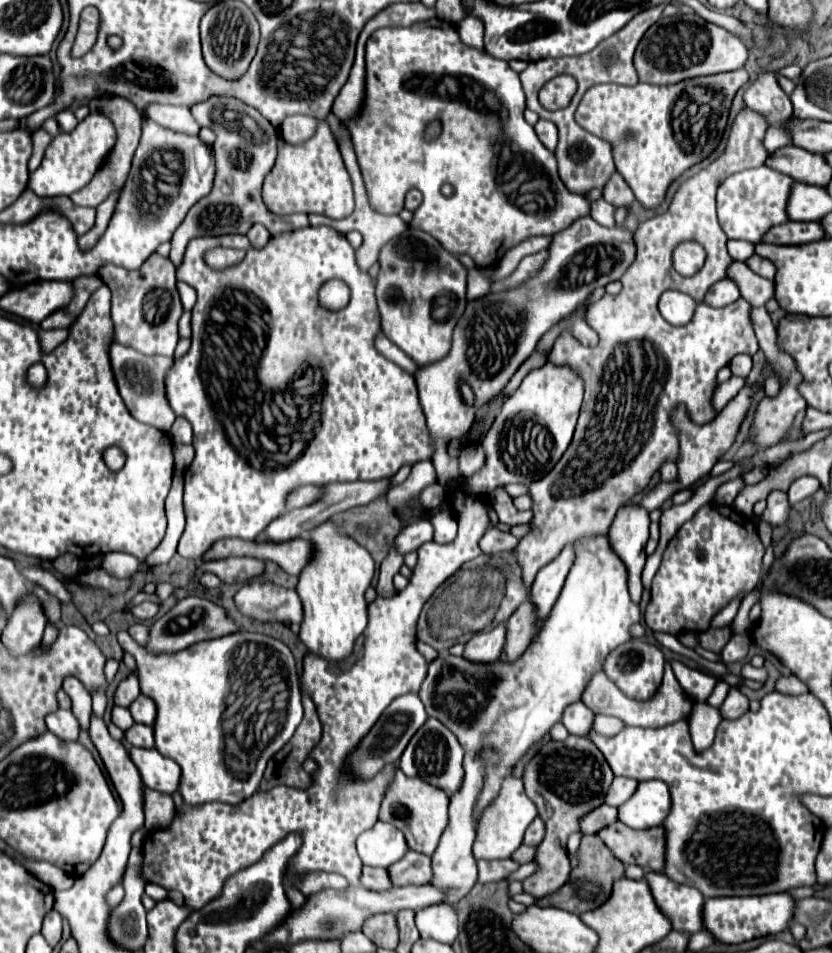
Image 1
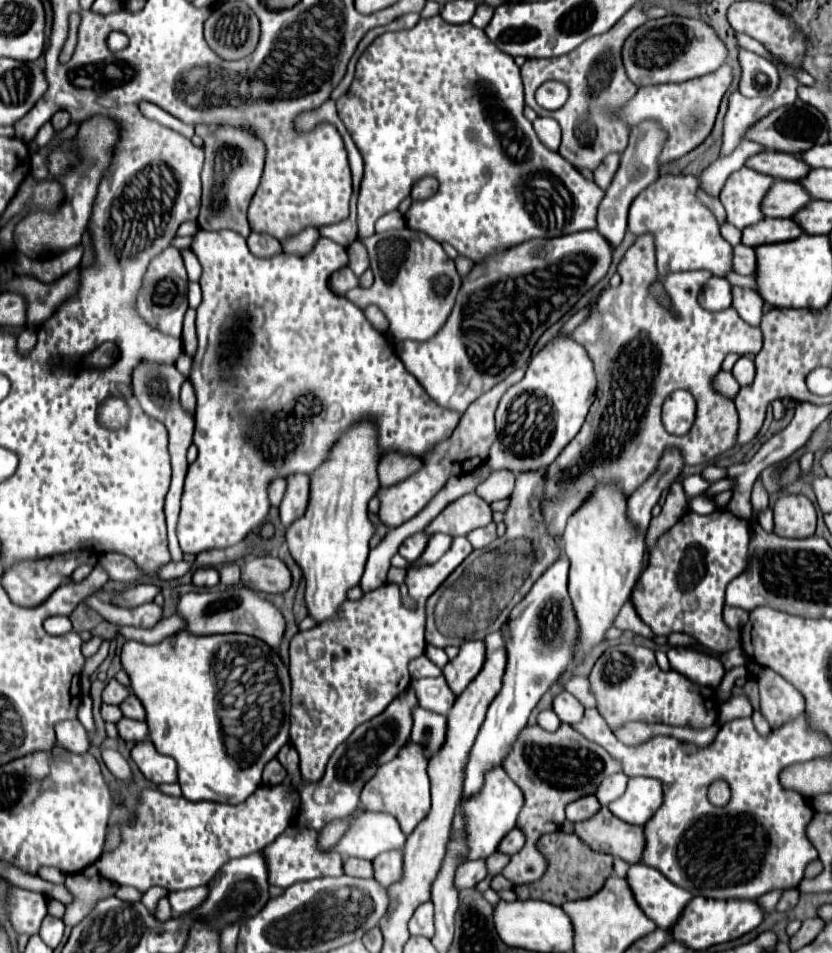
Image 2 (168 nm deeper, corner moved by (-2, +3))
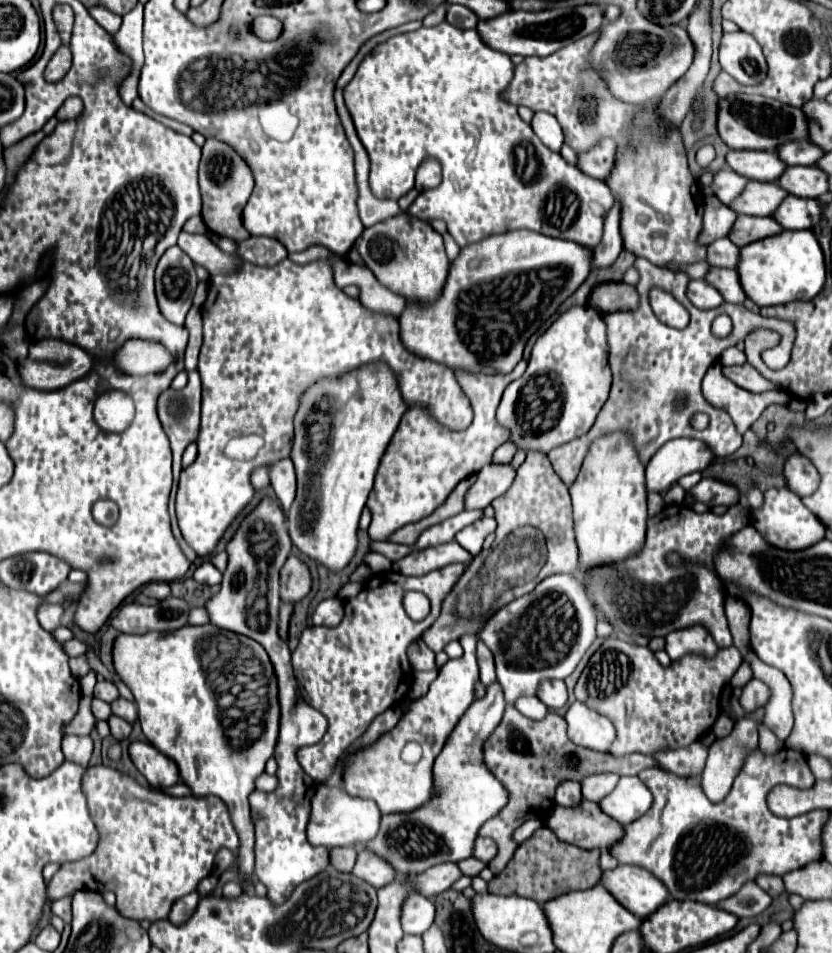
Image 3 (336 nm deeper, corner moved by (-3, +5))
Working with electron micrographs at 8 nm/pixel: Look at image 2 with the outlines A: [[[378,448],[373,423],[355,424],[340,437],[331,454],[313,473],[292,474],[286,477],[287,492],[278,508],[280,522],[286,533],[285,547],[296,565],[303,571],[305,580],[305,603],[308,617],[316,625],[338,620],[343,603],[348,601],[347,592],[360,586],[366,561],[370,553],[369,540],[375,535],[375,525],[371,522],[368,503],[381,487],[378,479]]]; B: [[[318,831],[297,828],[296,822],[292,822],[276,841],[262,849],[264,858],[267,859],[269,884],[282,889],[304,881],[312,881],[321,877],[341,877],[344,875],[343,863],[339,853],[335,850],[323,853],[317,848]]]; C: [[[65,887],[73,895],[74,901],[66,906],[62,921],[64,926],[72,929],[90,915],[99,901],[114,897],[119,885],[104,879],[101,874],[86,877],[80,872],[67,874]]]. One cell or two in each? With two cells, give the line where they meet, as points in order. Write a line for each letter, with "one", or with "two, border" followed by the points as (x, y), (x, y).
A: two, border (310, 474), (310, 497), (307, 500), (304, 513), (284, 529)
B: one
C: one

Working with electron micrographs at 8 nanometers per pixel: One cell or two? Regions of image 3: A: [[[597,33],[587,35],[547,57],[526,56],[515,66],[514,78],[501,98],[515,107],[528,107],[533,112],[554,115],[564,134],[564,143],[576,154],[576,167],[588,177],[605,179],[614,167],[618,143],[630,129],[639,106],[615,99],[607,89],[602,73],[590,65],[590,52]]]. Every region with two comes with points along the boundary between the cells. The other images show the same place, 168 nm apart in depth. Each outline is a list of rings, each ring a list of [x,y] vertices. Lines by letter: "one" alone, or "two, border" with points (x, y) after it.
A: two, border (618, 142), (612, 137), (603, 137), (590, 149), (578, 154)

